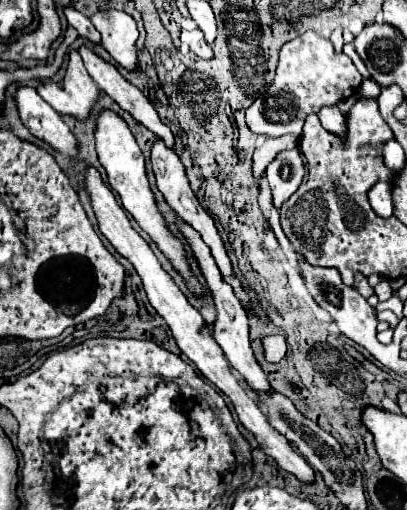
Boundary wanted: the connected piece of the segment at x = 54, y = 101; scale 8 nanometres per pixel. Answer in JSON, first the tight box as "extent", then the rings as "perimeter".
{"extent":[38,52,100,122],"perimeter":[[[70,52],[70,62],[62,84],[42,84],[38,86],[38,94],[60,114],[68,114],[78,122],[88,120],[92,108],[100,98],[100,90],[84,68],[78,52]]]}

